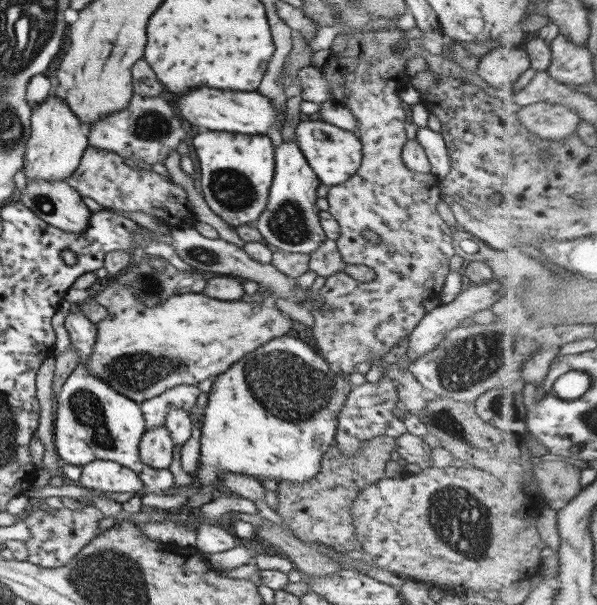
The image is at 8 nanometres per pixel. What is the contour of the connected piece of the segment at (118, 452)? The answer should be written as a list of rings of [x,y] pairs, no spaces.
[[[80,310],[68,313],[65,322],[72,348],[78,352],[80,361],[72,374],[64,382],[60,394],[56,397],[56,420],[53,425],[56,452],[61,464],[72,464],[82,467],[98,459],[114,461],[132,469],[142,480],[143,488],[132,498],[124,502],[122,509],[135,514],[141,511],[144,493],[160,493],[174,485],[174,475],[168,469],[154,469],[142,463],[138,453],[141,437],[147,430],[140,403],[120,395],[108,383],[88,373],[85,363],[88,362],[96,344],[97,327],[88,321]]]

